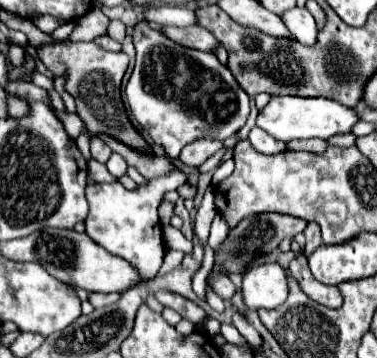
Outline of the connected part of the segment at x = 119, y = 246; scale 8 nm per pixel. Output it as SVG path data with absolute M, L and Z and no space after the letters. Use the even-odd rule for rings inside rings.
M175 168L165 176L147 180L135 190L127 190L119 182L87 186L85 194L89 202L89 216L85 220L85 226L89 238L105 246L105 250L109 250L111 254L127 258L133 266L137 266L139 272L145 274L145 278L153 278L159 272L165 256L163 226L157 216L157 206L163 198L163 192L175 190L183 182L187 182L187 176L179 168Z

